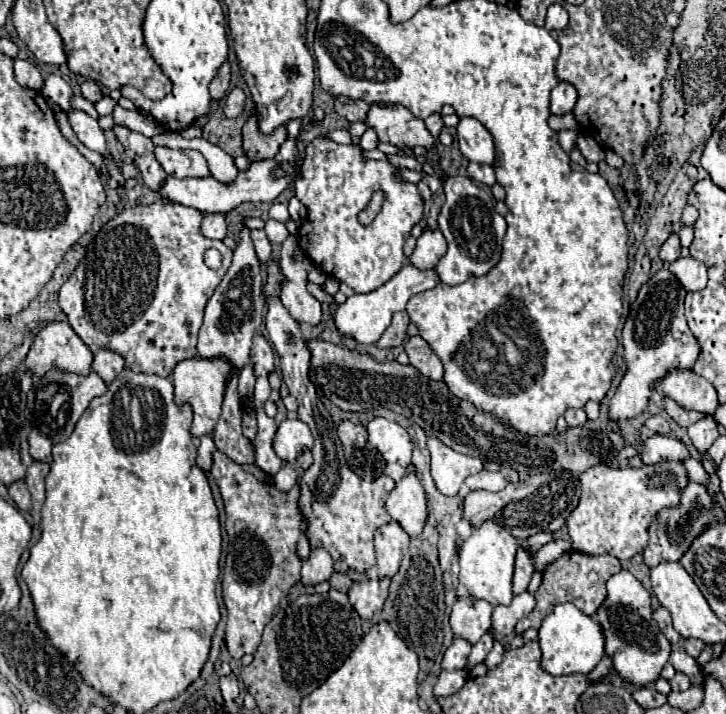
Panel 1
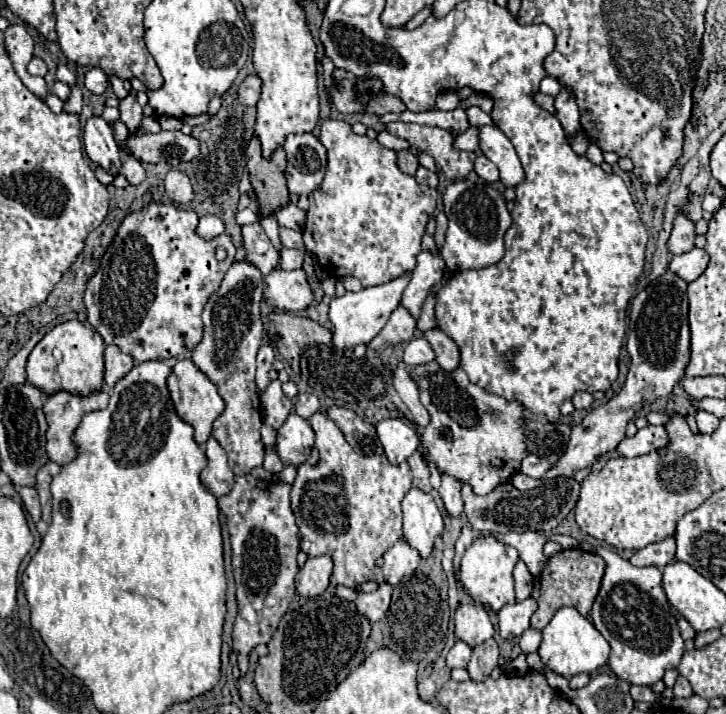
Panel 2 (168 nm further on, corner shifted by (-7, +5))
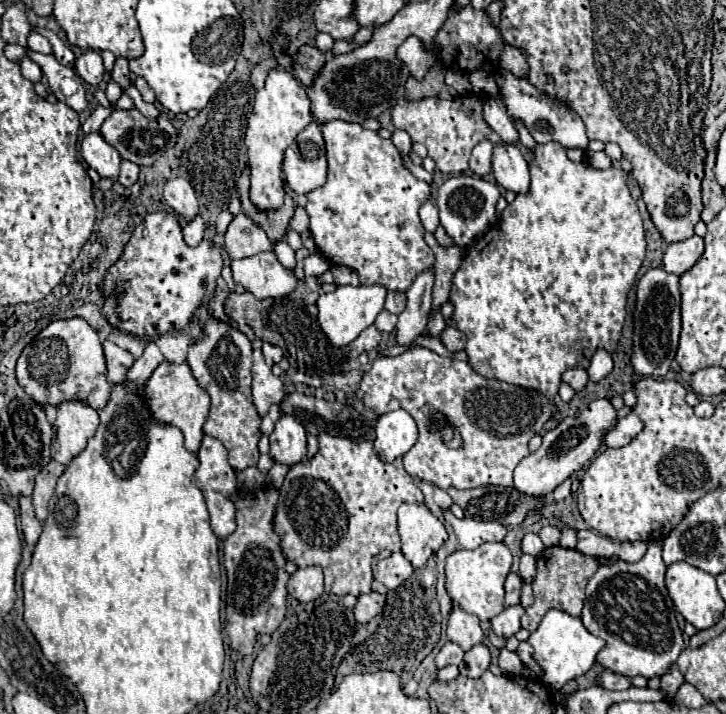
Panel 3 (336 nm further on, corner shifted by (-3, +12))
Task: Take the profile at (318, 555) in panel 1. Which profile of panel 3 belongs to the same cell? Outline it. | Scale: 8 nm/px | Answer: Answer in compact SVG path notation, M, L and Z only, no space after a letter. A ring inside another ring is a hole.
M306 566L298 568L288 580L288 592L298 602L310 602L324 592L322 586L322 568L320 566Z

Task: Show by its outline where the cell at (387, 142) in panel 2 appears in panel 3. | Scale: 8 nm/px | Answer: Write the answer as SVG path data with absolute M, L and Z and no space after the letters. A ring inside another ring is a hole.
M394 130L394 134L392 134L392 142L396 144L396 148L398 148L402 154L408 154L408 152L410 152L410 144L412 144L412 140L410 140L410 136L408 136L404 130Z

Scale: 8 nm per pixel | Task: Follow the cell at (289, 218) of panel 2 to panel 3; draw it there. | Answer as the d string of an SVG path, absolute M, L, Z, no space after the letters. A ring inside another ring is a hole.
M296 206L296 212L294 212L292 220L290 220L290 228L296 230L298 234L302 234L304 230L308 230L308 216L306 216L306 212L300 206Z

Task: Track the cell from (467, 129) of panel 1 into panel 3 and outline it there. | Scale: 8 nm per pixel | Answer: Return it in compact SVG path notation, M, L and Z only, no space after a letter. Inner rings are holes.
M498 142L492 154L492 172L496 182L512 192L526 192L530 184L528 164L514 144Z

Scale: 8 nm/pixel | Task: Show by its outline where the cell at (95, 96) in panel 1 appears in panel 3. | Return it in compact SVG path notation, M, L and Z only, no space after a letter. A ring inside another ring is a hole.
M96 50L84 52L84 54L76 60L74 70L76 70L76 74L78 74L84 82L88 82L88 84L92 84L92 86L98 86L98 84L102 82L102 78L104 78L104 66L102 66L102 56L100 56L100 52L96 52Z

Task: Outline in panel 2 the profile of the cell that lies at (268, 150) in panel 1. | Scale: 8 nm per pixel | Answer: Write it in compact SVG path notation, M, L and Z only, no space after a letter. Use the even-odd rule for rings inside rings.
M258 137L248 143L246 169L250 173L250 183L256 193L258 209L262 215L274 215L280 207L290 203L290 193L284 183L284 167L284 149L278 149L272 159L264 159Z

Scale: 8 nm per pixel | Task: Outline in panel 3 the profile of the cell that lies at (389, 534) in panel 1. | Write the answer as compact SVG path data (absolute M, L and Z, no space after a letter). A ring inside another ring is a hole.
M394 552L394 554L390 554L390 558L378 562L378 574L376 574L378 578L376 580L380 580L388 590L394 590L404 580L408 580L412 570L414 568L412 568L410 560L402 552Z

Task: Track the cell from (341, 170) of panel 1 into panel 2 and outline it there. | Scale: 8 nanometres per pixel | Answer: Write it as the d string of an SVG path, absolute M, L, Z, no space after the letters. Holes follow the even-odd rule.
M324 121L320 141L328 149L328 169L320 189L308 197L310 209L306 219L306 223L312 223L308 231L314 239L312 255L318 265L324 273L336 279L352 275L364 287L382 285L404 273L412 273L416 267L416 255L422 251L420 239L426 231L426 221L436 209L438 191L428 185L420 185L412 175L402 173L396 165L396 151L386 149L376 139L356 135L344 121Z

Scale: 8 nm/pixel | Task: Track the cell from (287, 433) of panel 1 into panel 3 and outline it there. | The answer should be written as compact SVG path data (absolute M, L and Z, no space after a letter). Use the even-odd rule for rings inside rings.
M282 416L270 434L270 456L274 462L296 464L306 456L306 430L294 416Z

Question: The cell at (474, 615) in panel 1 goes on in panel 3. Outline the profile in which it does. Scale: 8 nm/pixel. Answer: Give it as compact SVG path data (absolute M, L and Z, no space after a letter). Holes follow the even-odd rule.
M454 606L448 620L448 640L460 644L460 648L470 650L474 644L484 642L484 630L480 626L480 618L464 612L460 606Z

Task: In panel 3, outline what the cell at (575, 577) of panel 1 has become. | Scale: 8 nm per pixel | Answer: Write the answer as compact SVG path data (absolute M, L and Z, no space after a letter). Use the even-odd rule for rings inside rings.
M550 546L538 556L538 574L532 582L534 590L534 604L526 608L522 616L522 628L534 632L542 620L542 616L552 608L564 608L564 612L572 616L580 616L582 604L584 604L584 590L590 580L590 576L598 568L598 560L594 556L586 556L578 550L562 548L562 546Z

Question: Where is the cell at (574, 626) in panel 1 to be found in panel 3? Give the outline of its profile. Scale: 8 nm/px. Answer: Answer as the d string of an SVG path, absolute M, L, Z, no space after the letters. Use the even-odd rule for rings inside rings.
M552 608L544 614L540 626L530 634L528 642L534 646L534 658L544 670L544 682L552 690L560 690L568 680L586 674L596 662L596 654L604 648L604 640L590 634L578 616Z

